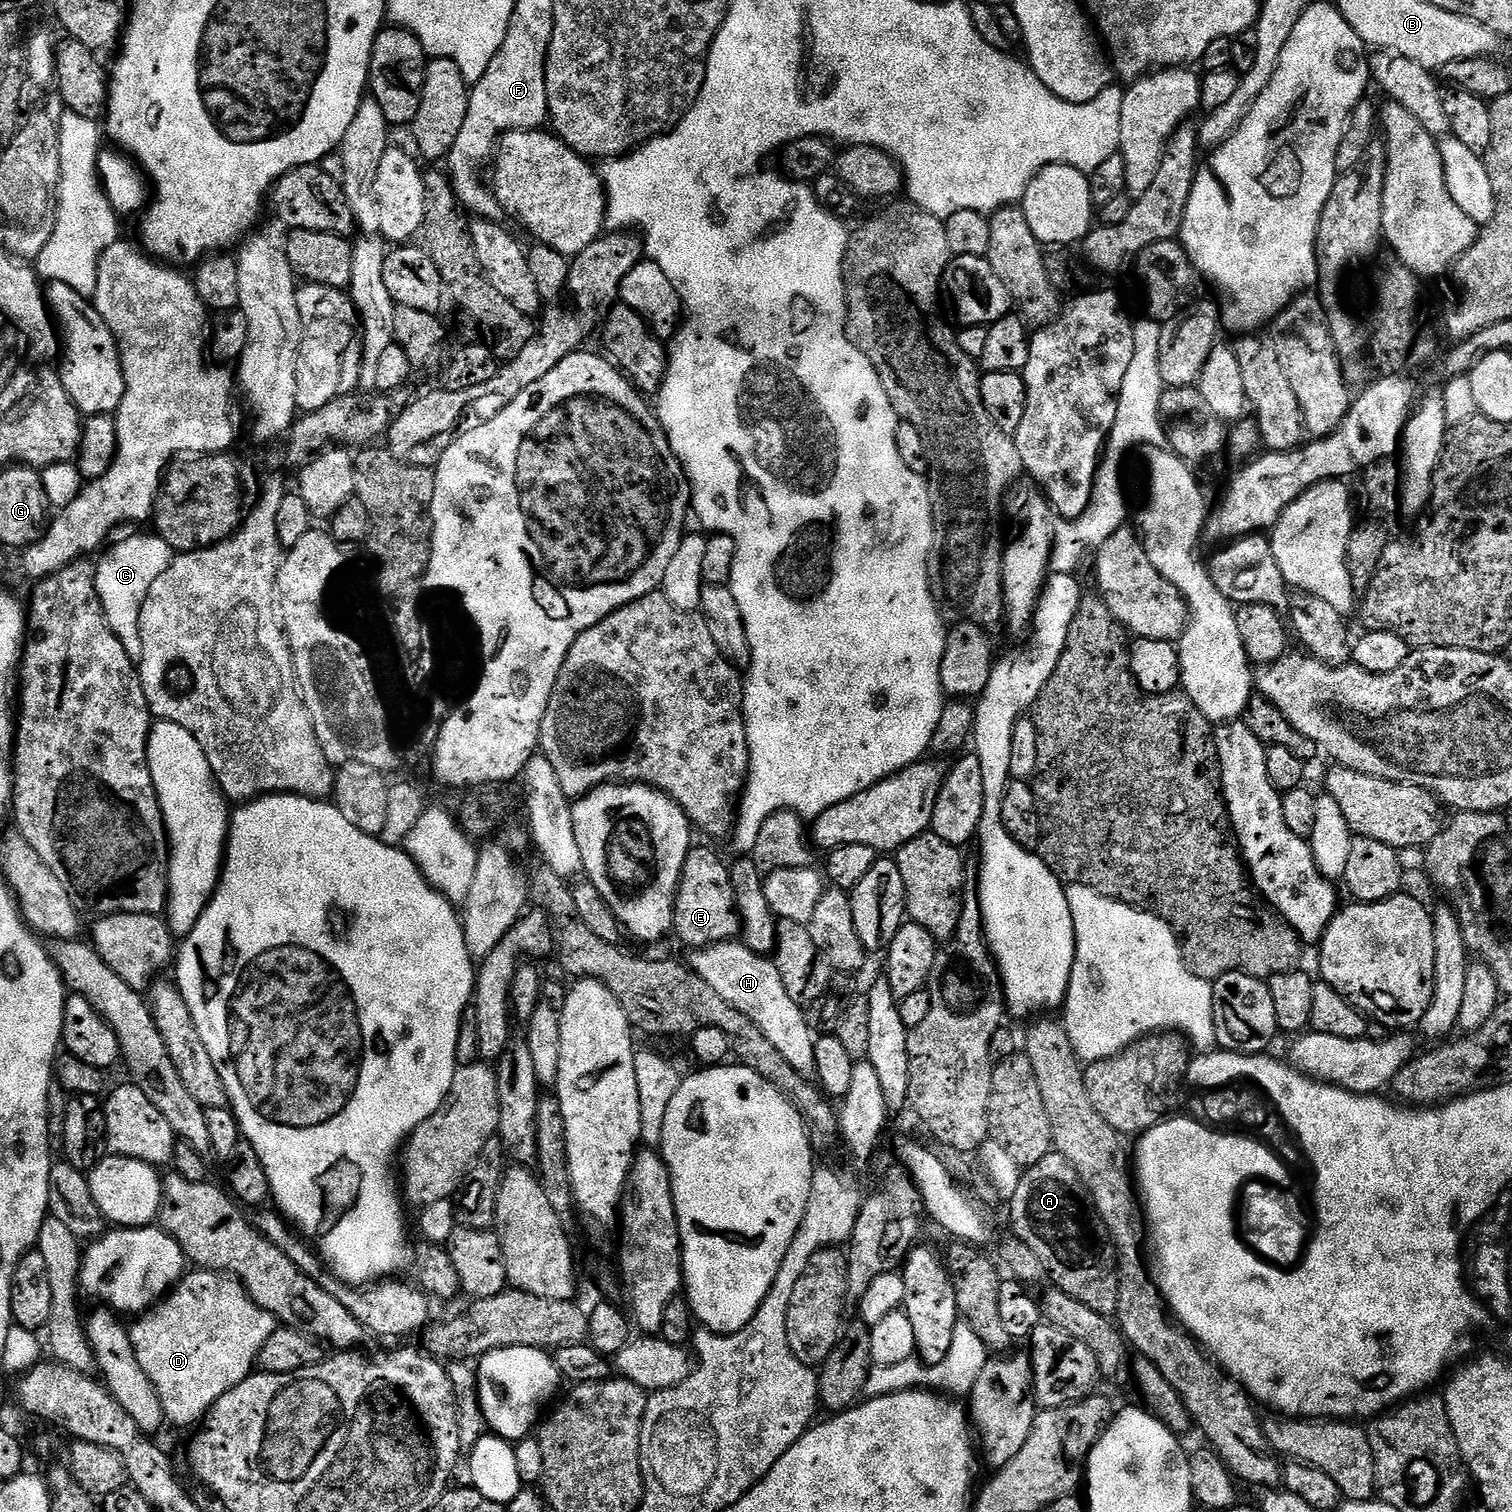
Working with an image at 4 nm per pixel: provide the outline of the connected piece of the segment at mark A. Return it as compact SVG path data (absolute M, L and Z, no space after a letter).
M1048 1152L1042 1162L1034 1162L1034 1166L1023 1169L1010 1207L1011 1231L1034 1250L1049 1281L1070 1294L1070 1298L1090 1306L1090 1310L1098 1310L1098 1314L1109 1318L1115 1317L1120 1293L1116 1248L1100 1221L1082 1178L1078 1178L1078 1170L1074 1170L1060 1152Z

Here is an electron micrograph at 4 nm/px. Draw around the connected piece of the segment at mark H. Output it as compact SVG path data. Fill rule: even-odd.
M742 942L714 944L710 948L698 948L691 953L690 967L698 973L730 1006L742 1010L746 1018L750 1018L774 1042L774 1050L794 1066L802 1075L811 1077L815 1073L814 1046L816 1036L806 1015L805 1009L800 1008L786 994L786 986L782 986L782 974L778 974L775 963L767 956L754 954Z

